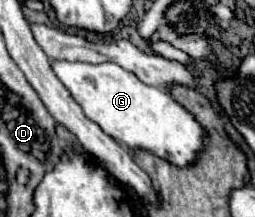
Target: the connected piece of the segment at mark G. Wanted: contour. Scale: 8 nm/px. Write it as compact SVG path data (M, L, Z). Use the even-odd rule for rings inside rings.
M53 63L59 81L69 89L83 113L107 135L125 143L129 149L145 149L179 167L195 161L203 147L203 127L167 91L141 83L133 73L111 63Z

